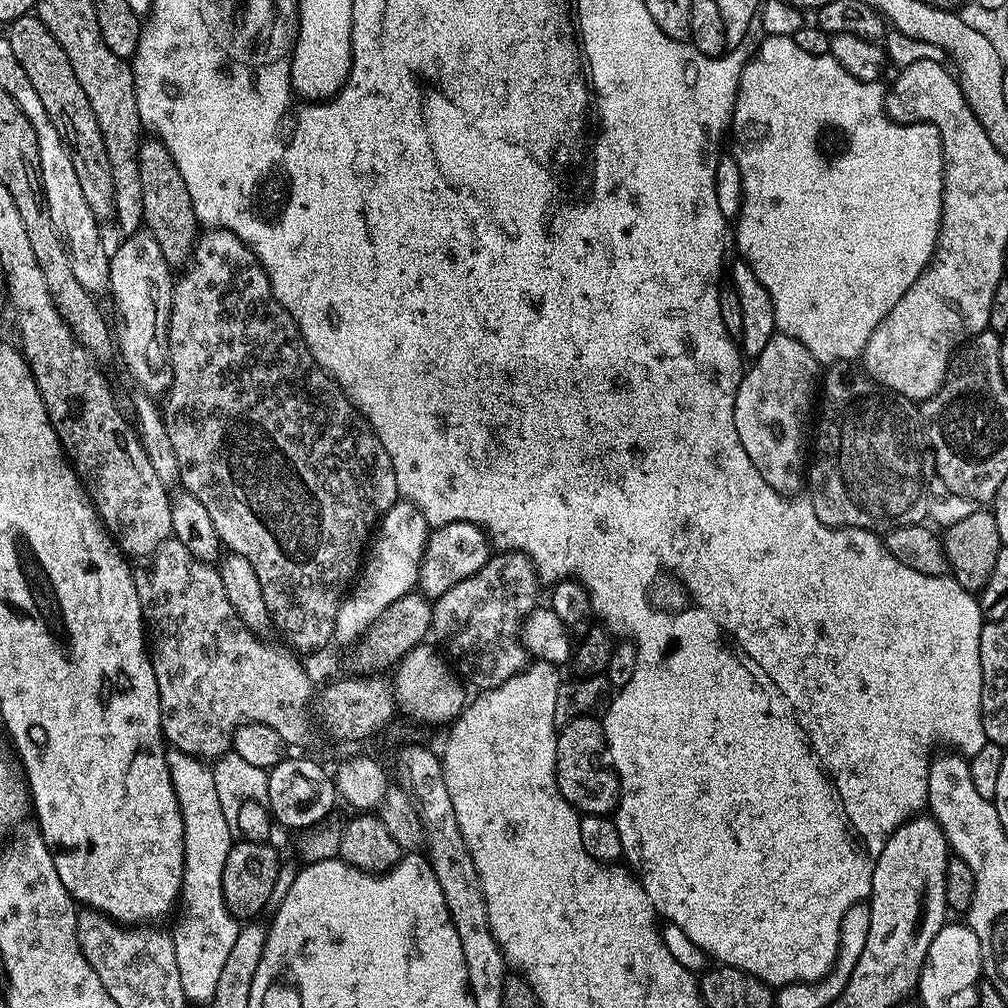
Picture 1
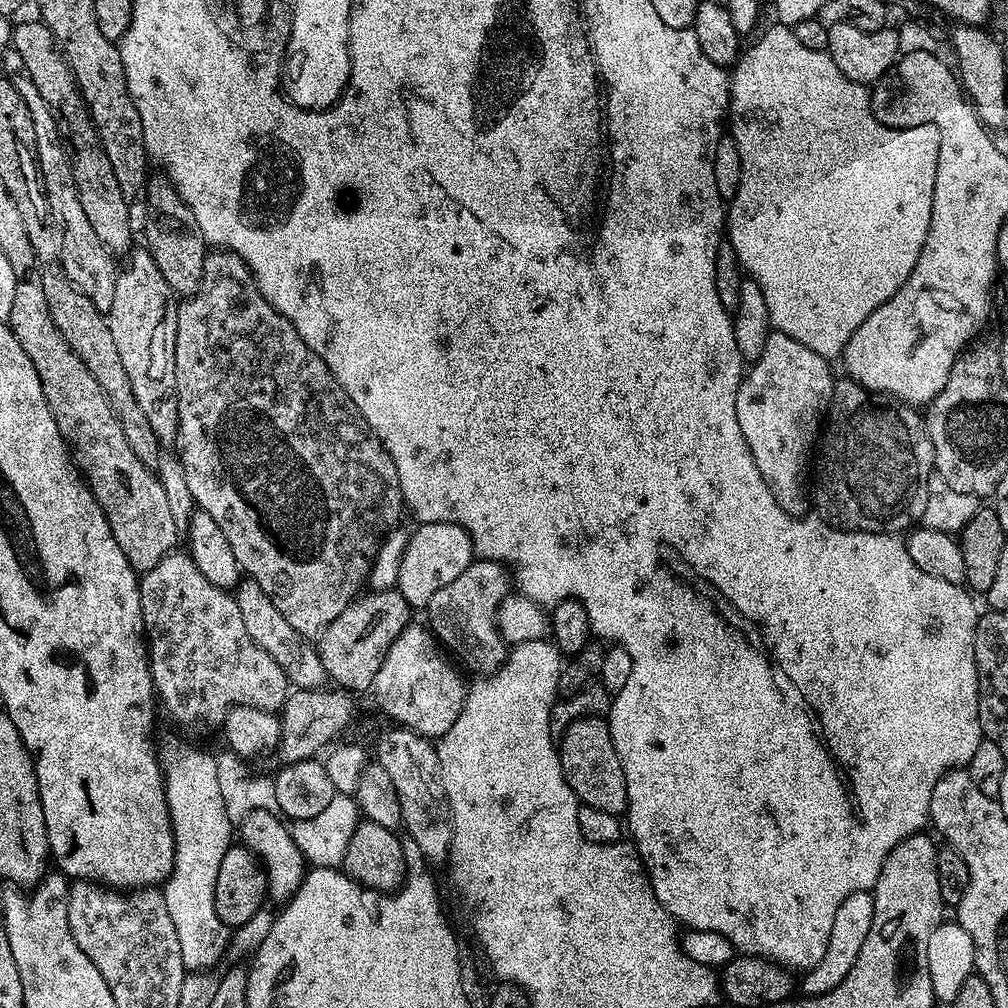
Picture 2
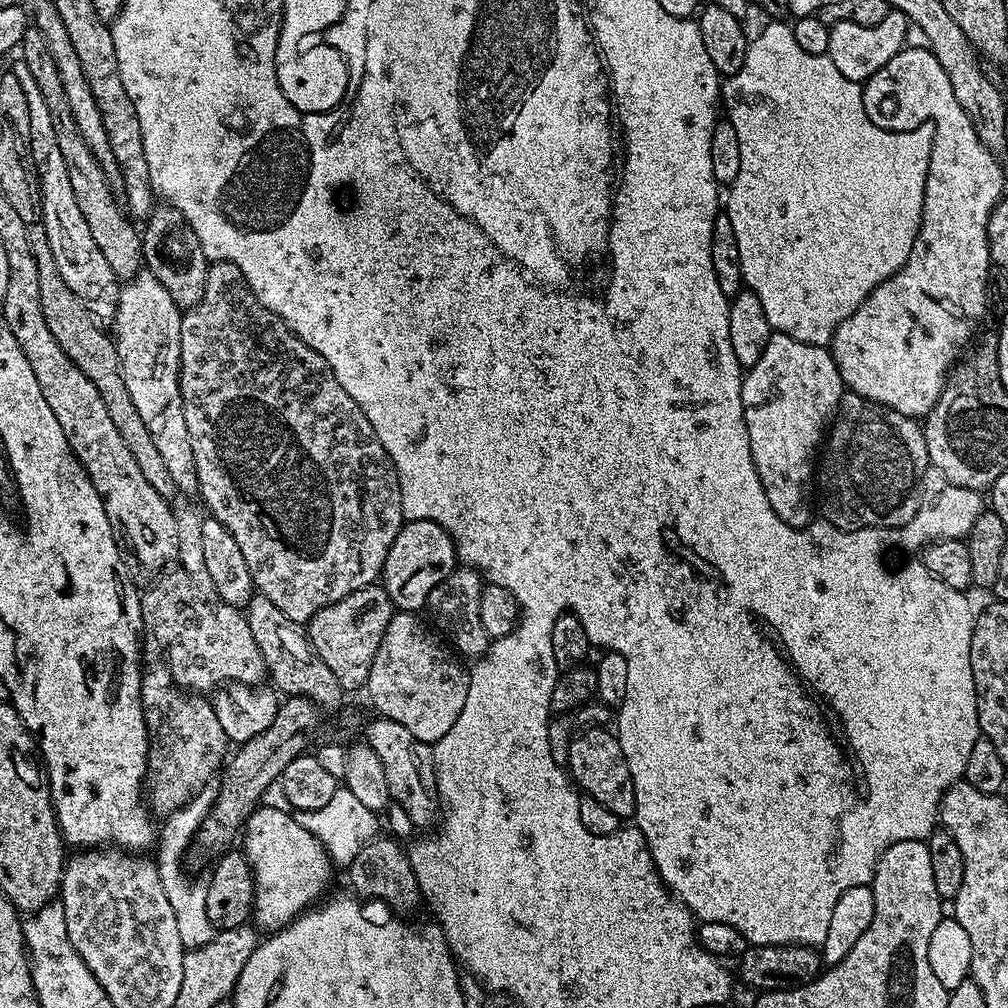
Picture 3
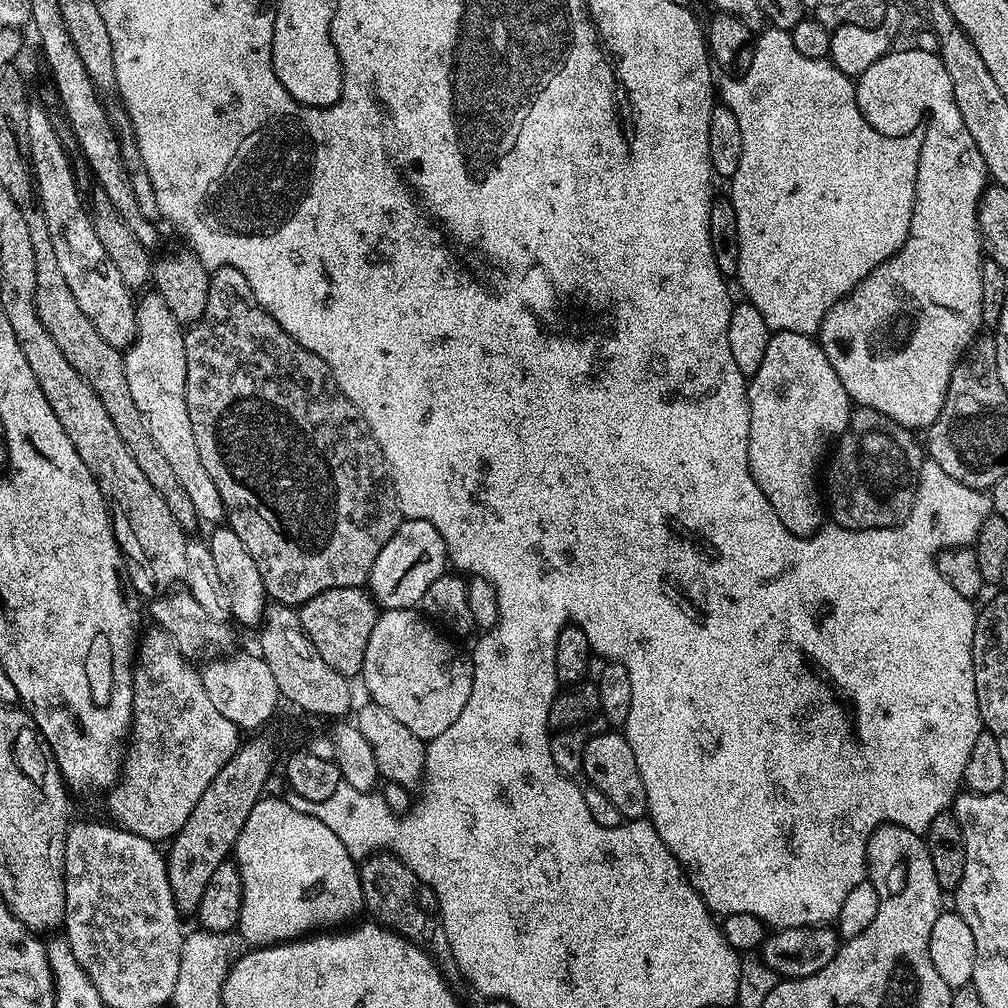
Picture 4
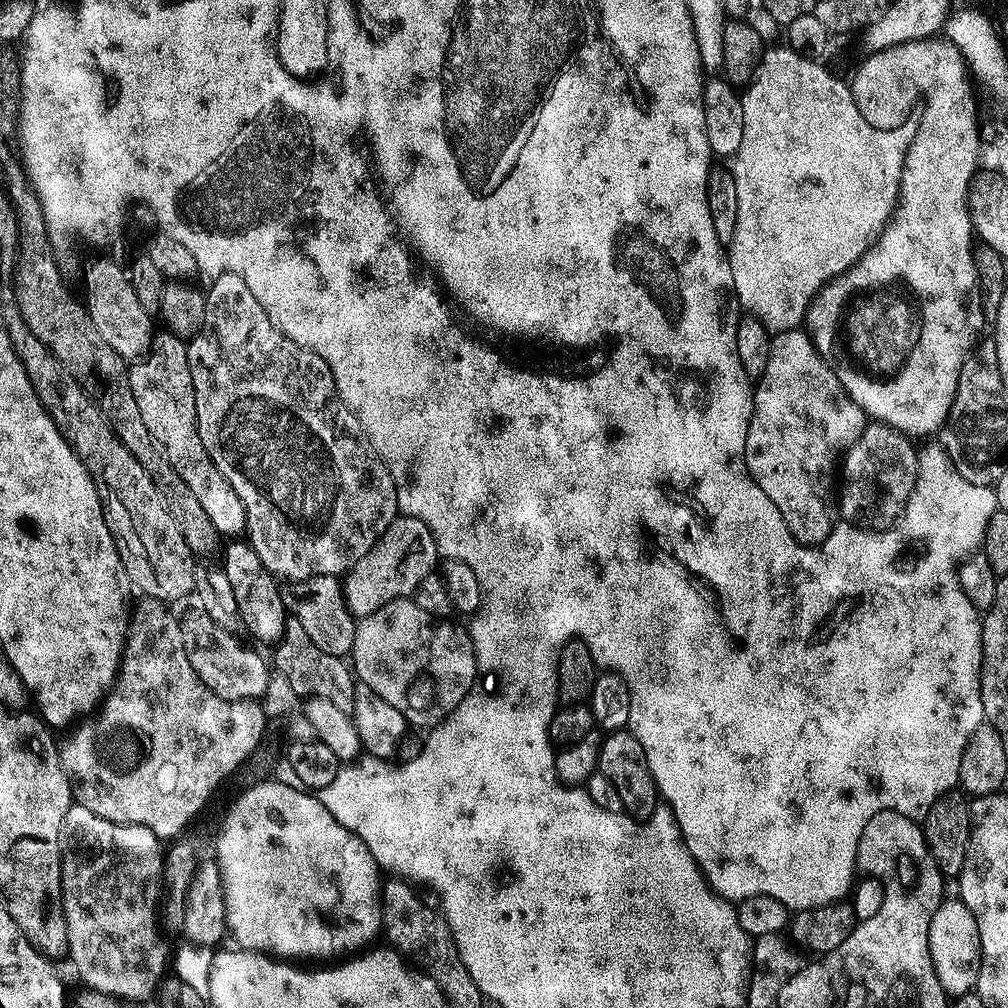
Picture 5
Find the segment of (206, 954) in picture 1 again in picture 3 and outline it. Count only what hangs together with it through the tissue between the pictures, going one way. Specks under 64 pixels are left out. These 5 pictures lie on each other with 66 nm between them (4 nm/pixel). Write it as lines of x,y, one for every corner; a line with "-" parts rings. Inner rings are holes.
207,784
202,787
187,803
163,819
156,839
158,854
155,853
154,858
157,862
159,878
162,880
166,898
174,909
178,936
188,950
207,944
216,933
206,913
206,886
201,881
198,883
192,880
182,868
186,848
191,847
195,834
215,801
216,794
217,789
213,785

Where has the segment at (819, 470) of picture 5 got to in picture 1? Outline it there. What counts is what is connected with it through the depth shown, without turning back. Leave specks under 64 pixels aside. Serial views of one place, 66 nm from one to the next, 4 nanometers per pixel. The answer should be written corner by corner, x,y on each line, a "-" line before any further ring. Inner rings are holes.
783,334
772,336
751,364
752,369
740,377
734,426
746,454
750,454
750,462
758,466
762,478
774,491
792,498
806,480
804,431
808,428
808,415
811,412
813,415
818,400
818,365
802,342

